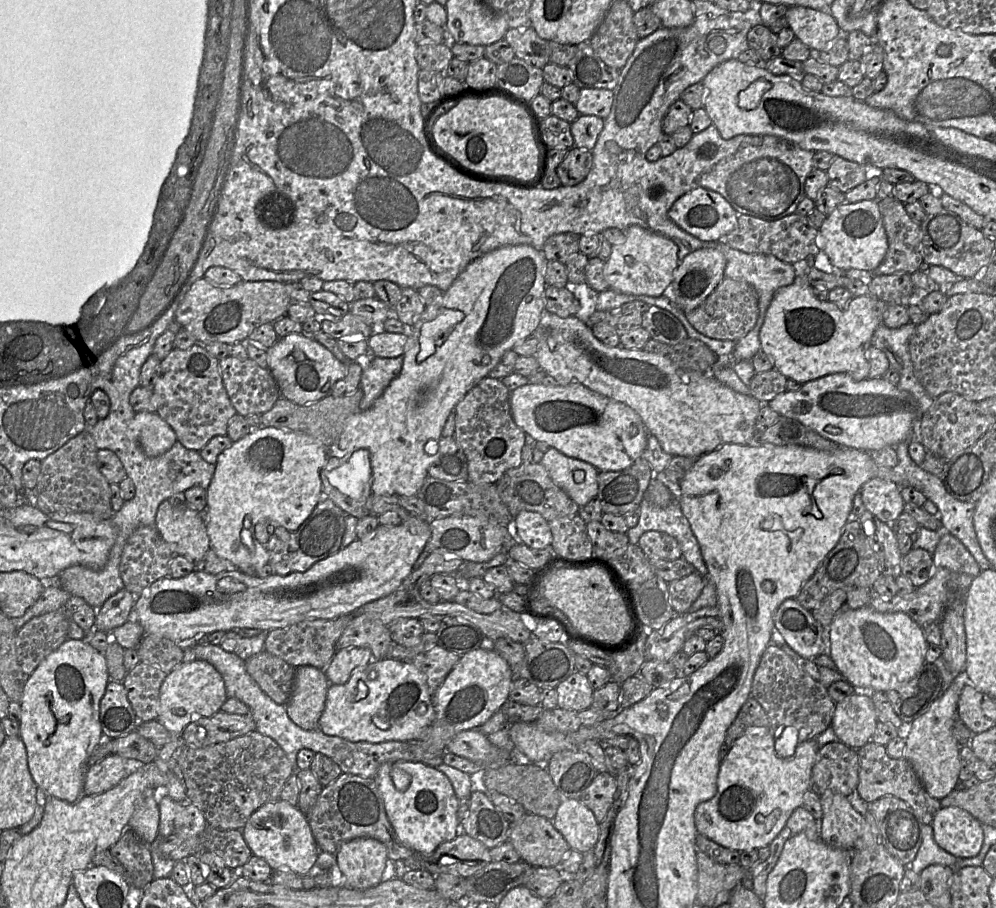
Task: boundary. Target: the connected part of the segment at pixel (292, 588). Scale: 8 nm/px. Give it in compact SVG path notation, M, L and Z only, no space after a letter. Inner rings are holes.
M416 516L398 526L379 525L371 534L357 538L331 556L317 561L304 572L268 577L250 575L239 569L220 574L194 570L179 579L163 577L137 596L128 621L138 622L146 634L170 639L183 649L196 645L197 639L215 631L251 628L269 631L312 619L334 619L355 613L361 606L394 592L413 571L413 566L431 537L430 523Z

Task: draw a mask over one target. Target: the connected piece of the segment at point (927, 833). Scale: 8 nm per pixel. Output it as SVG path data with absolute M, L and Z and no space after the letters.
M927 823L923 824L921 846L908 867L918 874L929 865L940 864L953 867L960 858L942 849L934 839L932 825L927 825Z

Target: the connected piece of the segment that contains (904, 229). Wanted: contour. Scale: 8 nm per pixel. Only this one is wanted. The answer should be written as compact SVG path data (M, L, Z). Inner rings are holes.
M895 197L879 200L878 206L888 248L882 262L871 273L880 276L918 271L924 261L920 223L910 218L904 204Z

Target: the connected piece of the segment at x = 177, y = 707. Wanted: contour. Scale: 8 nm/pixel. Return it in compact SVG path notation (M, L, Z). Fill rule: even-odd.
M199 659L182 662L167 674L161 685L157 721L170 733L181 734L191 722L219 712L227 698L224 680L212 664Z

